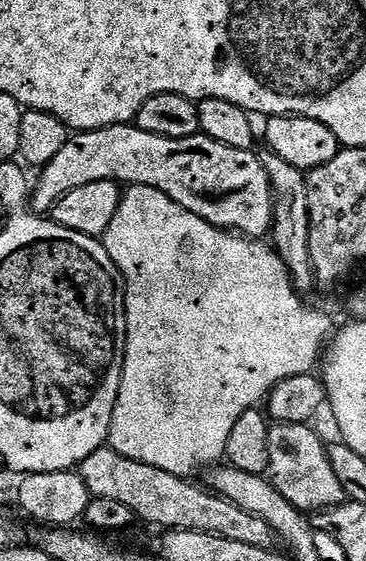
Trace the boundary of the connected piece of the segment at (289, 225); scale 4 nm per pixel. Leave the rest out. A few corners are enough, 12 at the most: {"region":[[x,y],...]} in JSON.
{"region":[[269,150],[269,236],[292,284],[316,287],[306,175]]}

